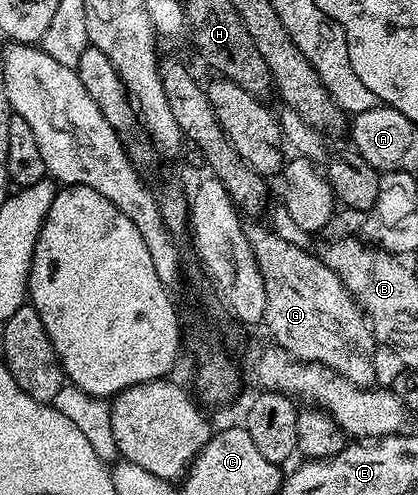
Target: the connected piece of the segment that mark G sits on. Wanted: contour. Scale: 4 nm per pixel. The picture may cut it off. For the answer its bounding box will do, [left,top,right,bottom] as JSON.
[245,224,377,387]

